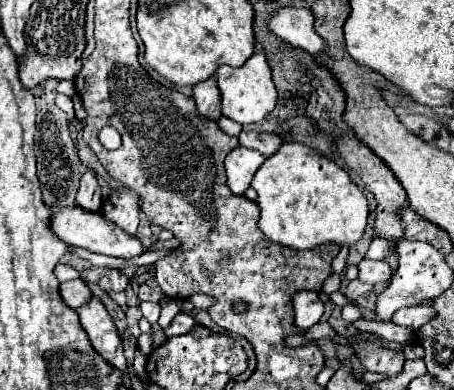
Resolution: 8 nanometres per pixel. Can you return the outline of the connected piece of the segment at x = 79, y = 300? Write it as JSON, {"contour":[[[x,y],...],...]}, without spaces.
{"contour":[[[76,278],[76,280],[60,284],[60,296],[68,308],[78,310],[80,306],[88,304],[88,300],[92,298],[92,292],[80,278]]]}

